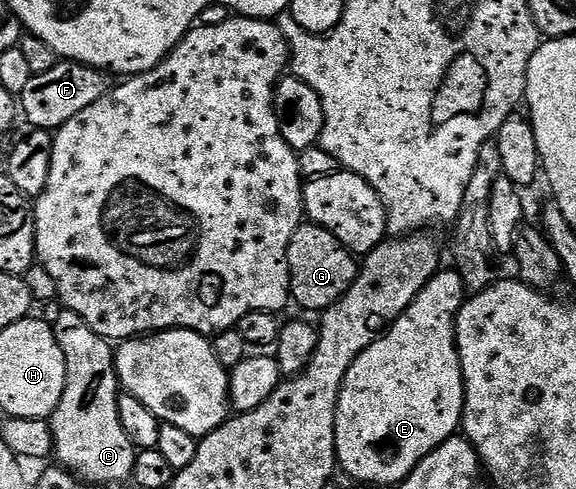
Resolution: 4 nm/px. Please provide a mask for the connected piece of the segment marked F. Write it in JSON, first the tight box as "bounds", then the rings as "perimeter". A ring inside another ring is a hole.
{"bounds":[21,59,109,131],"perimeter":[[[61,59],[53,68],[44,73],[36,73],[29,79],[25,91],[21,95],[21,113],[27,117],[31,129],[45,129],[54,131],[59,129],[73,115],[85,111],[92,103],[97,103],[106,95],[109,88],[108,74],[102,69],[95,69],[92,65],[82,65],[79,61]]]}

